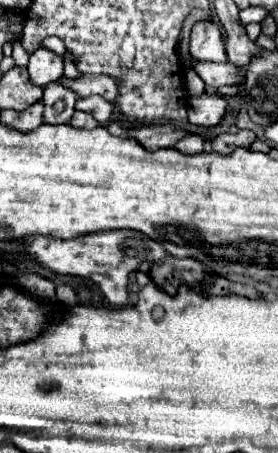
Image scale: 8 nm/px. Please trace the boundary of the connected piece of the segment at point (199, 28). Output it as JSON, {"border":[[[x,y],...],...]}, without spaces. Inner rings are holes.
{"border":[[[199,22],[193,26],[189,52],[199,62],[227,62],[225,42],[215,24]]]}

